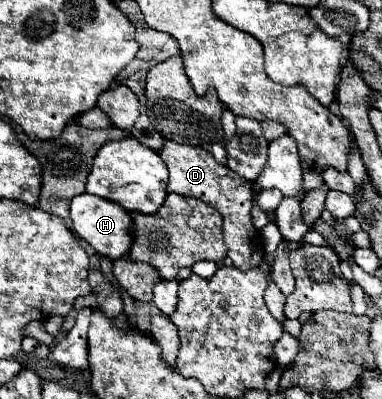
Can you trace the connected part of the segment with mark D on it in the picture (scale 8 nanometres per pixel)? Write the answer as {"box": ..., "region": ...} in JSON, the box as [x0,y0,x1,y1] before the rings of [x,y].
{"box":[159,141,263,271],"region":[[[167,141],[165,147],[159,151],[161,159],[169,167],[169,193],[179,193],[185,197],[197,197],[203,203],[217,209],[223,217],[223,239],[229,249],[229,257],[233,259],[233,265],[241,271],[249,271],[251,267],[259,265],[263,261],[263,249],[261,239],[257,237],[257,229],[251,221],[251,185],[247,179],[231,171],[227,165],[221,165],[215,161],[215,157],[199,147],[191,145],[179,145],[173,141]]]}

